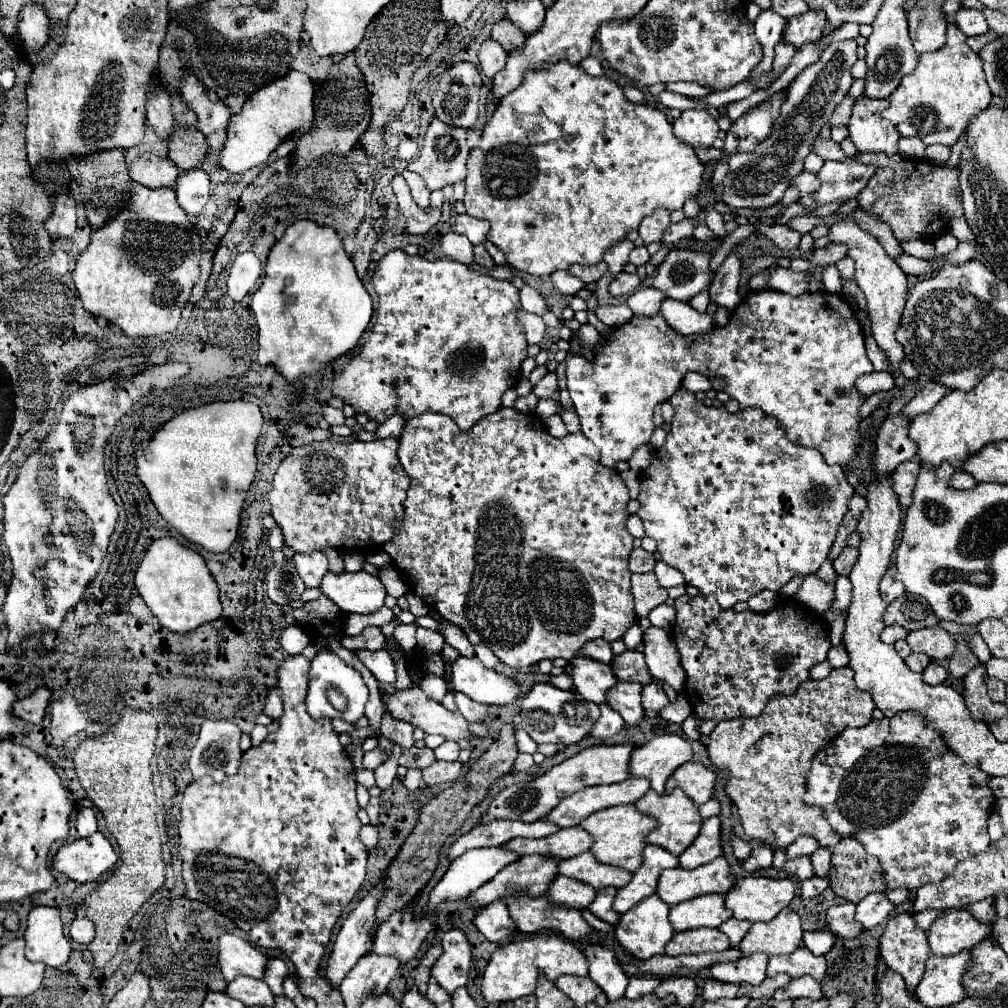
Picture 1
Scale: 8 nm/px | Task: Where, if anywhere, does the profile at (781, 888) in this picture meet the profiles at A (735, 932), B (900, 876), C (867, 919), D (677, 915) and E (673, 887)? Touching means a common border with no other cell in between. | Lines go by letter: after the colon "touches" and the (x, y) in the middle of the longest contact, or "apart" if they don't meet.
A: touches (742, 919)
B: apart
C: apart
D: touches (726, 906)
E: touches (733, 887)

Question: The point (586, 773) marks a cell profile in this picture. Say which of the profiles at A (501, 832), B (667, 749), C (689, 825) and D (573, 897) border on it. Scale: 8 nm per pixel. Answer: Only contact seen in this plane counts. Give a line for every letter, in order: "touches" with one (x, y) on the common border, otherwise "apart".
A: touches (515, 819)
B: touches (628, 761)
C: apart
D: apart

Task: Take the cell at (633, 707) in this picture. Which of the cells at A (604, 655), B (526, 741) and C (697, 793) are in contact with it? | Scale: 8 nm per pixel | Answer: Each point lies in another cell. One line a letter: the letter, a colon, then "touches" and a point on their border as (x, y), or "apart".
A: apart
B: apart
C: apart

